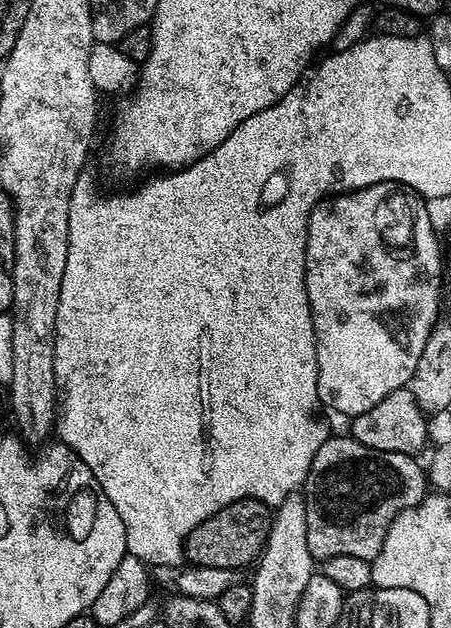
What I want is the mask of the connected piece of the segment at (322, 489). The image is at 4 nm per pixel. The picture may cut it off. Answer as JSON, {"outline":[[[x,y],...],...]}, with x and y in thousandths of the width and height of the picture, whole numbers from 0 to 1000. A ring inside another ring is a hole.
{"outline":[[[727,694],[721,707],[703,713],[703,726],[694,726],[694,739],[681,753],[676,779],[670,782],[672,801],[676,803],[676,834],[681,836],[681,865],[692,889],[701,892],[723,892],[745,889],[747,885],[783,885],[792,892],[823,895],[843,879],[845,866],[854,866],[854,854],[880,828],[889,815],[916,809],[936,793],[945,793],[951,785],[951,761],[933,744],[920,737],[922,731],[907,723],[882,723],[871,739],[889,752],[889,787],[871,787],[858,793],[831,815],[774,815],[774,806],[752,809],[743,806],[743,783],[738,783],[738,761],[712,758],[716,748],[800,726],[809,707],[800,707],[787,697],[763,694],[763,697],[743,697]]]}

